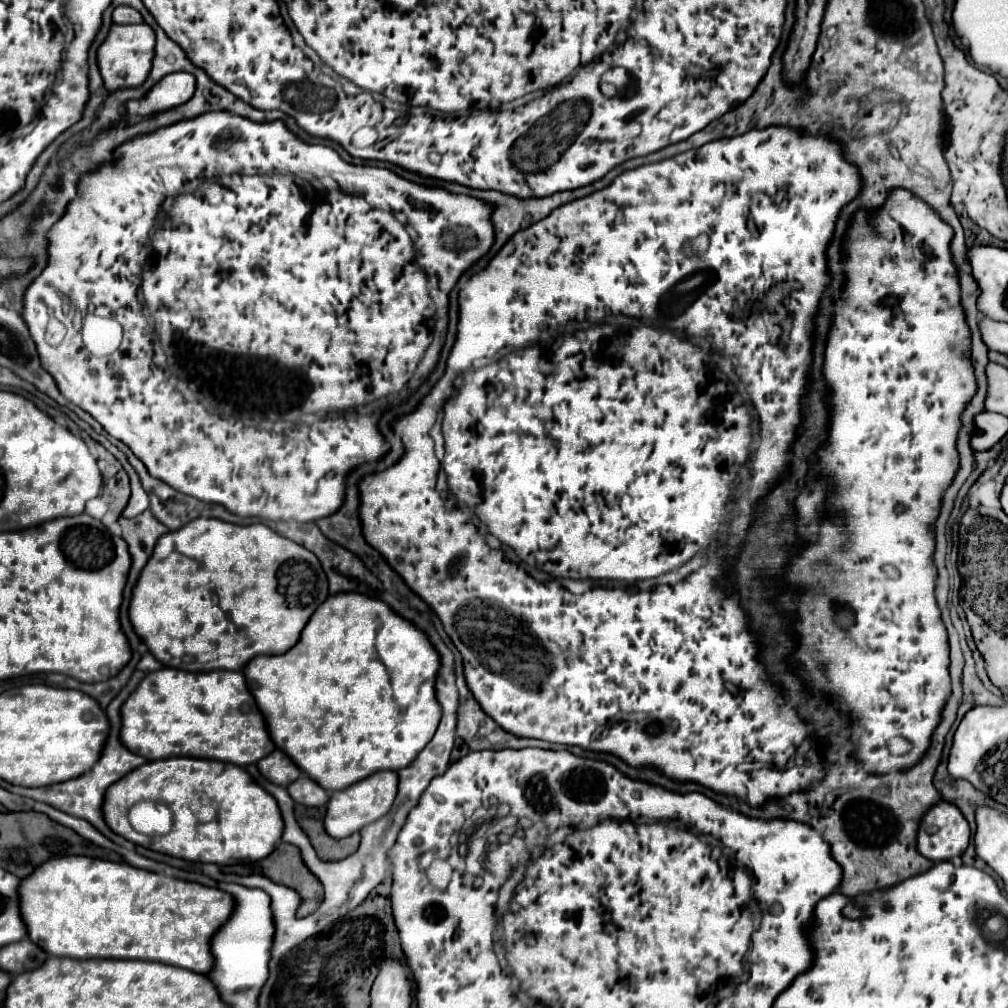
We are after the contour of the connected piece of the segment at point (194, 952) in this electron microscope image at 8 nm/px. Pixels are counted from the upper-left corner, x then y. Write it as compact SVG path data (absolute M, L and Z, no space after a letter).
M65 855L61 859L49 859L45 863L41 863L41 867L37 867L37 871L33 871L33 875L29 875L29 879L21 879L19 895L21 895L21 917L23 917L23 923L27 927L27 937L31 943L41 947L47 955L73 957L73 959L111 957L113 955L111 959L157 961L157 963L165 963L165 965L173 965L173 967L183 967L183 969L189 969L189 971L195 971L201 975L209 973L213 967L213 957L209 951L211 935L227 921L227 917L233 911L233 897L225 895L219 889L203 887L199 883L189 883L189 881L181 881L181 879L161 879L157 873L135 869L131 865L125 865L125 863L113 863L113 861L103 861L103 859L93 859L93 857L83 855Z

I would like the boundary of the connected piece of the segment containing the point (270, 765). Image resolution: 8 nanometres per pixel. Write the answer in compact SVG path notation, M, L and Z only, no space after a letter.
M275 749L271 755L267 755L265 759L261 759L257 763L257 767L259 767L261 775L267 781L277 783L281 787L287 787L289 783L293 783L301 775L299 767L295 767L293 761L285 753L281 753L279 749Z

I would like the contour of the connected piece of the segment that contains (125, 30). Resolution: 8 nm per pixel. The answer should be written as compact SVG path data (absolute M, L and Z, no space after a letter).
M147 23L111 25L105 41L97 49L97 65L107 91L141 85L149 75L153 55L155 55L155 35L153 29L147 27Z

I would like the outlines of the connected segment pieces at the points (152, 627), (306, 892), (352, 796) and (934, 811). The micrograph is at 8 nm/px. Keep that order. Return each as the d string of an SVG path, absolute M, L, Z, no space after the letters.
M193 519L191 523L187 523L185 527L177 529L177 531L169 531L167 535L163 535L157 541L157 547L153 551L153 555L149 557L149 563L141 569L141 575L133 587L133 595L131 595L131 603L129 603L129 621L135 629L135 633L141 637L141 641L147 645L149 653L163 665L163 667L177 667L183 671L213 671L213 669L227 669L227 671L243 671L243 667L257 655L277 655L277 653L285 653L289 651L297 641L299 635L303 631L303 627L307 625L309 617L313 615L313 611L329 597L327 591L327 577L319 565L319 559L307 551L303 545L297 545L295 541L289 541L281 535L277 535L275 531L271 531L267 525L263 523L255 523L255 525L233 525L233 523L225 523L221 519Z
M277 843L275 851L257 863L261 875L269 877L277 885L295 889L301 895L301 905L297 907L297 917L311 915L323 901L323 887L315 875L311 875L301 859L295 845Z
M393 771L373 773L367 779L355 783L353 787L331 793L329 803L327 803L327 813L325 813L327 835L333 839L343 839L343 837L349 837L349 835L361 831L365 825L377 821L391 809L395 795L397 795L397 773L393 773Z
M939 801L919 821L917 849L931 861L947 861L963 855L969 837L971 831L963 813L953 803Z

